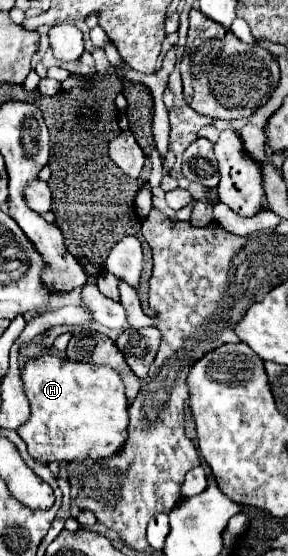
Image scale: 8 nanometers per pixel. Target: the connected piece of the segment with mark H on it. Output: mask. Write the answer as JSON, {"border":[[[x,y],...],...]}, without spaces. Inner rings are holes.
{"border":[[[45,354],[29,360],[21,378],[31,404],[31,416],[17,432],[35,460],[71,462],[107,458],[121,450],[127,436],[129,414],[125,386],[117,372],[105,366],[71,362]]]}

